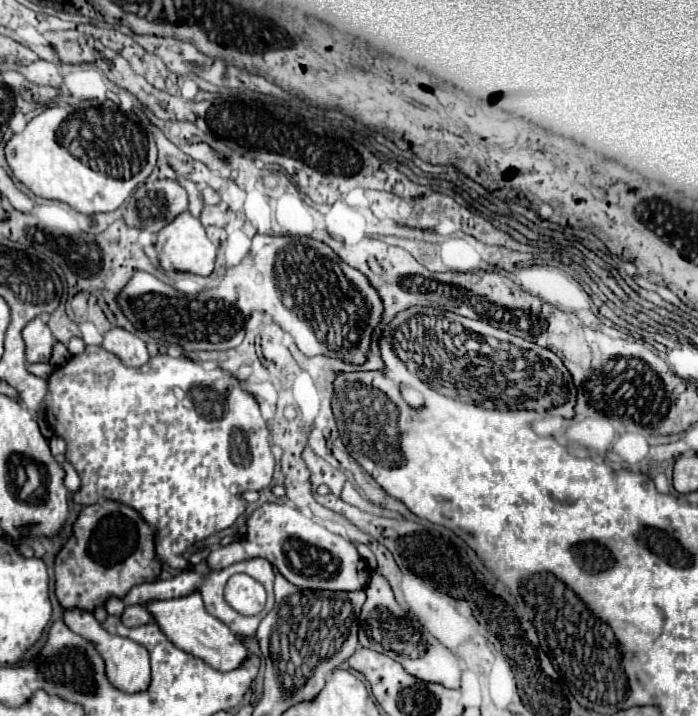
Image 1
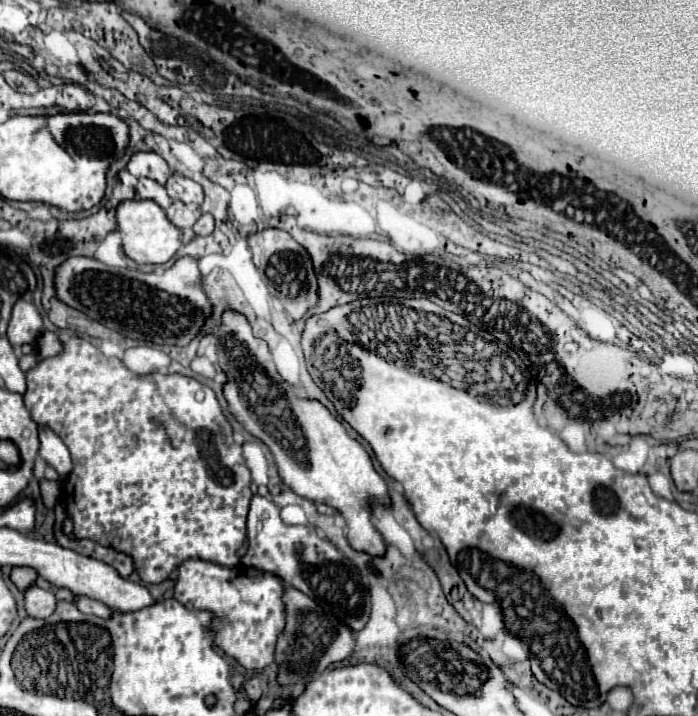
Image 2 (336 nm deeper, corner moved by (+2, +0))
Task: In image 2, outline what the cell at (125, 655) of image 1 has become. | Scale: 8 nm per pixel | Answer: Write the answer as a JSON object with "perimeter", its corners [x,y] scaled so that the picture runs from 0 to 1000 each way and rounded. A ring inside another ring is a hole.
{"perimeter":[[[46,818],[34,830],[37,835],[37,855],[49,863],[69,863],[80,852],[80,832],[69,824],[60,824],[54,818]]]}

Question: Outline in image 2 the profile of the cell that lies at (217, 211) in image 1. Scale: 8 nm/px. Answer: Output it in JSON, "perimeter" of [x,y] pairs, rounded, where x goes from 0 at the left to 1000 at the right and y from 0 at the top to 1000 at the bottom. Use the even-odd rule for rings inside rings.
{"perimeter":[[[249,282],[241,293],[238,293],[241,304],[255,316],[255,318],[275,318],[278,310],[284,307],[287,296],[278,288],[269,288],[264,282]]]}

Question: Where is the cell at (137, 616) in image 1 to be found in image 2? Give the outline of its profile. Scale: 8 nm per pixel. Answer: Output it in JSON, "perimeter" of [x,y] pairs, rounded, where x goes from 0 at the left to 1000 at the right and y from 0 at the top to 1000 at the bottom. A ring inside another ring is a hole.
{"perimeter":[[[109,832],[109,846],[120,858],[135,858],[135,860],[143,860],[149,866],[160,863],[160,852],[149,844],[143,844],[140,838],[132,838],[132,835],[123,835],[123,832]]]}

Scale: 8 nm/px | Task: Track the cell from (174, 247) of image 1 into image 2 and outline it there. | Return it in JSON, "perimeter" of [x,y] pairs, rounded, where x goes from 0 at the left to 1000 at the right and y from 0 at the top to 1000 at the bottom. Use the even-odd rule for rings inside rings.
{"perimeter":[[[181,279],[178,285],[172,285],[166,304],[178,352],[198,369],[238,369],[264,344],[261,321],[246,313],[238,296],[218,279]]]}

